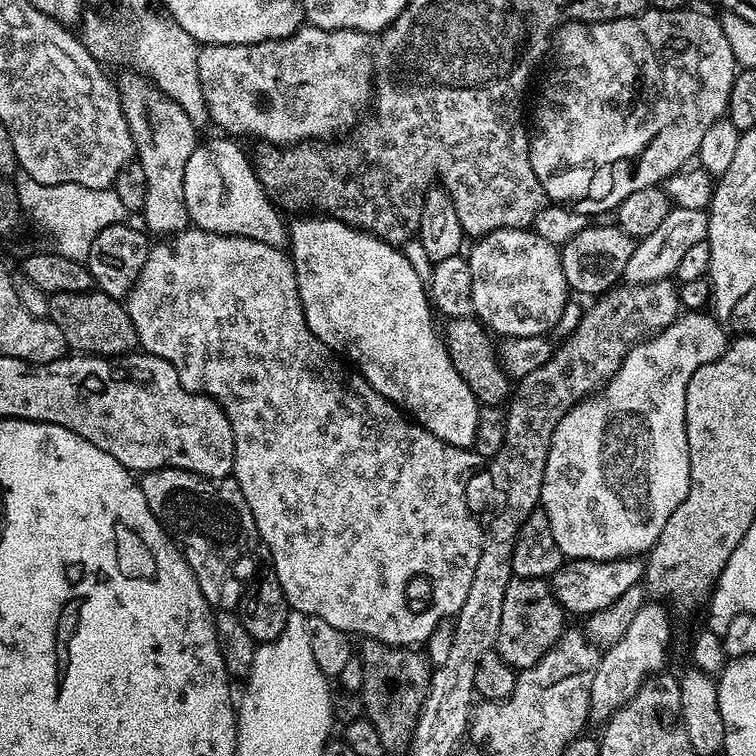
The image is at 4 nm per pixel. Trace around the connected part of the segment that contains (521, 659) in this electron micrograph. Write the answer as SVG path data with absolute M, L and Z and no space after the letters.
M513 576L510 586L506 586L506 598L502 598L502 626L498 626L494 651L517 670L534 666L556 645L566 630L564 619L566 613L547 579Z

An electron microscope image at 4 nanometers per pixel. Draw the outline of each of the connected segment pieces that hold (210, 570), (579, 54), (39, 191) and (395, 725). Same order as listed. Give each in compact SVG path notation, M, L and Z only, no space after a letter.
M156 468L139 477L142 494L168 537L183 552L206 602L216 610L236 610L245 585L236 577L236 563L257 539L254 514L234 478L211 480L181 468Z
M658 9L658 10L645 10L645 11L643 11L643 12L639 12L639 13L638 13L638 14L637 14L637 15L636 15L636 16L631 16L631 17L630 17L630 18L618 18L618 19L617 19L617 20L603 20L603 21L602 21L602 22L594 22L594 23L593 23L593 24L582 24L582 23L579 23L579 22L568 22L568 23L565 23L565 24L564 24L564 25L563 25L563 27L561 27L561 28L560 28L560 29L559 29L559 31L557 31L557 32L556 32L556 33L555 33L555 36L554 36L554 56L555 56L555 52L556 52L556 61L554 61L554 62L553 62L553 64L552 64L552 69L550 69L550 70L549 70L549 72L548 72L548 77L546 77L546 78L545 78L545 80L544 80L544 85L542 85L542 86L541 86L541 88L540 88L540 97L538 97L538 98L537 98L537 100L536 100L536 128L535 128L535 124L534 124L534 131L533 131L533 132L532 132L532 133L531 133L531 136L530 136L530 143L529 143L529 145L528 145L528 149L529 149L529 150L530 150L530 162L531 162L531 163L532 163L532 165L533 165L533 166L534 166L534 174L538 174L538 182L542 182L542 190L543 190L543 191L544 191L544 193L545 193L545 194L546 194L546 195L548 195L548 199L549 199L549 201L552 201L552 202L555 202L555 203L556 203L556 204L557 204L557 205L560 205L560 206L563 206L563 207L565 207L565 208L573 208L573 209L574 209L574 210L575 210L575 211L576 211L576 212L581 212L581 213L582 213L582 214L583 214L583 216L587 216L587 217L589 217L589 218L595 218L595 216L596 216L596 215L598 215L598 214L599 214L599 212L608 212L608 213L611 213L611 212L612 212L612 211L613 211L613 210L615 210L615 209L616 209L616 208L617 208L617 207L618 207L618 205L620 205L620 204L621 204L621 202L623 202L623 200L625 200L625 199L626 199L626 198L630 198L630 194L634 194L634 190L642 190L642 189L643 189L643 188L655 188L655 187L657 187L657 185L659 185L659 184L660 184L660 183L661 183L661 182L664 182L664 181L667 181L667 179L668 179L668 177L669 177L669 176L673 176L673 175L674 175L674 174L675 174L675 172L679 172L679 171L681 171L681 169L683 169L683 168L684 168L684 167L685 167L685 165L687 165L687 164L688 164L688 163L689 163L689 161L688 161L688 162L687 162L687 160L688 160L688 159L690 159L690 158L691 158L691 156L692 156L692 159L693 159L693 157L695 157L695 156L696 156L696 155L697 155L697 153L699 153L699 151L700 151L700 143L701 143L701 142L702 142L702 138L703 138L703 136L704 136L704 135L706 135L706 130L710 130L710 126L714 126L714 122L715 122L715 121L716 121L716 120L719 120L719 119L721 119L721 117L723 117L723 116L724 116L724 115L725 115L725 113L727 113L727 110L728 110L728 99L729 99L729 98L730 98L730 86L734 86L734 78L735 78L735 77L736 77L736 74L737 74L737 71L738 71L738 65L737 65L737 62L736 62L736 59L735 59L735 58L734 58L734 54L733 54L733 53L732 53L732 51L731 51L731 50L730 50L730 42L726 42L726 34L722 34L722 26L721 26L721 25L720 25L720 21L719 21L719 19L717 19L717 17L716 17L716 16L715 16L715 15L714 15L714 16L713 16L713 17L712 17L712 16L703 16L703 14L702 14L702 13L700 13L700 12L688 12L688 11L689 11L689 10L681 10L681 11L675 11L675 12L671 12L671 11L670 11L670 10L660 10L660 9Z
M23 174L17 175L14 183L25 217L45 228L52 239L51 247L66 258L87 261L94 238L98 238L106 226L119 224L126 216L122 202L118 202L116 195L108 190L77 184L43 184Z
M365 639L359 645L358 659L364 664L362 686L358 693L364 701L364 716L378 730L382 746L389 753L403 753L412 742L412 731L422 702L428 693L428 679L432 676L430 661L423 651L415 647L396 648L393 644L379 644Z

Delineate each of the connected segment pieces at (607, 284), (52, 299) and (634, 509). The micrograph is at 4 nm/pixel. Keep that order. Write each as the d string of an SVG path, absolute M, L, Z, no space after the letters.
M611 223L589 226L582 230L582 234L574 234L568 242L560 248L562 274L566 274L566 282L573 293L581 297L599 297L601 294L615 289L621 283L626 262L630 262L630 254L634 254L637 241L630 234L626 234L618 226Z
M75 292L74 294L51 293L48 297L47 319L62 330L69 349L73 353L86 356L126 356L138 348L134 322L130 322L127 307L117 297L107 296L105 292Z
M688 310L679 316L666 330L641 344L636 344L626 354L622 366L610 377L607 384L599 392L588 397L581 404L575 404L558 422L558 426L552 435L550 450L548 451L548 465L544 471L542 482L542 494L540 503L544 513L550 518L550 530L554 530L554 542L563 550L565 557L573 560L616 560L619 556L636 556L647 553L656 545L658 534L662 534L662 526L670 522L670 514L678 510L682 498L690 490L690 458L688 457L688 439L686 438L686 386L698 370L698 366L706 366L706 362L714 362L728 349L730 336L724 333L725 325L704 310Z

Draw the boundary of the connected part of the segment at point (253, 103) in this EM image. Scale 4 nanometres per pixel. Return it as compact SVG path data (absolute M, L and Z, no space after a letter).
M301 26L295 32L282 37L281 40L267 40L266 42L258 42L257 44L205 44L201 47L198 54L198 82L202 86L206 115L208 114L209 118L224 131L221 133L235 134L237 137L257 136L257 141L267 142L273 146L291 146L302 144L309 140L328 142L333 138L340 138L345 134L351 133L361 119L360 111L367 104L369 107L373 103L374 40L367 32L350 30L349 28L313 28L311 26Z

